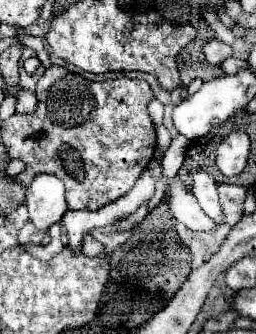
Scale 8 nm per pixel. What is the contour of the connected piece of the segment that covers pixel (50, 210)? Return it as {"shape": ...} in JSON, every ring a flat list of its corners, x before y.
{"shape":[[40,174,26,190,30,222,38,230,48,230,52,224,60,222,68,210,64,198,64,184,52,174]]}

